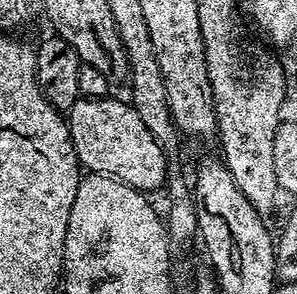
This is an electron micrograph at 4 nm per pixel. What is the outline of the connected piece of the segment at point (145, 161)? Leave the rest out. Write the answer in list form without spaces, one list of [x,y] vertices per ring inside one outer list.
[[[84,96],[69,110],[71,142],[80,166],[88,174],[114,177],[140,191],[162,190],[167,180],[163,145],[149,135],[141,115],[126,100],[111,100]]]

